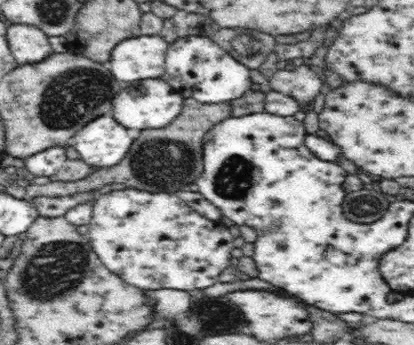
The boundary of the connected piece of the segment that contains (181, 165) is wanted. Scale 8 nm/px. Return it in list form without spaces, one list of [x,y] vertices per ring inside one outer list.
[[[184,97],[183,109],[167,127],[159,129],[146,129],[140,131],[140,136],[133,142],[132,148],[122,159],[120,164],[103,167],[90,174],[86,178],[76,182],[62,182],[50,180],[44,185],[36,185],[31,182],[24,187],[28,200],[34,198],[60,198],[68,197],[78,192],[98,190],[106,184],[117,182],[128,188],[146,189],[152,193],[175,193],[187,189],[189,184],[202,174],[203,136],[220,120],[230,118],[231,104],[226,103],[202,103],[194,98]]]

